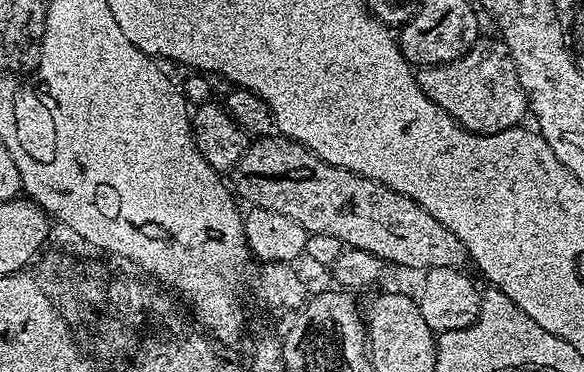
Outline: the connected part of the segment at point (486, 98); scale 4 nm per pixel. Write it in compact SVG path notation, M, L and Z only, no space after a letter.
M480 37L461 57L452 62L424 66L418 71L417 77L419 87L463 129L470 130L473 134L496 134L520 125L524 121L522 118L528 117L529 103L527 94L521 88L519 69L515 67L515 61L511 59L507 45L498 37Z

